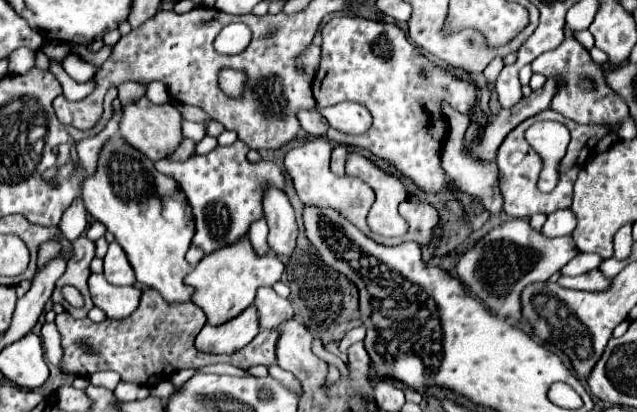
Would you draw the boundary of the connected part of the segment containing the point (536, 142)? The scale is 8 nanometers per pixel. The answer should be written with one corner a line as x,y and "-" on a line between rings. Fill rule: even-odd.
543,121
543,123
531,125
525,131
525,139
543,161
543,169
540,172
537,187
543,193
549,193
549,191
555,189
555,185
559,181
557,163
559,163
559,159
563,157
563,153
567,149
569,131
561,123

